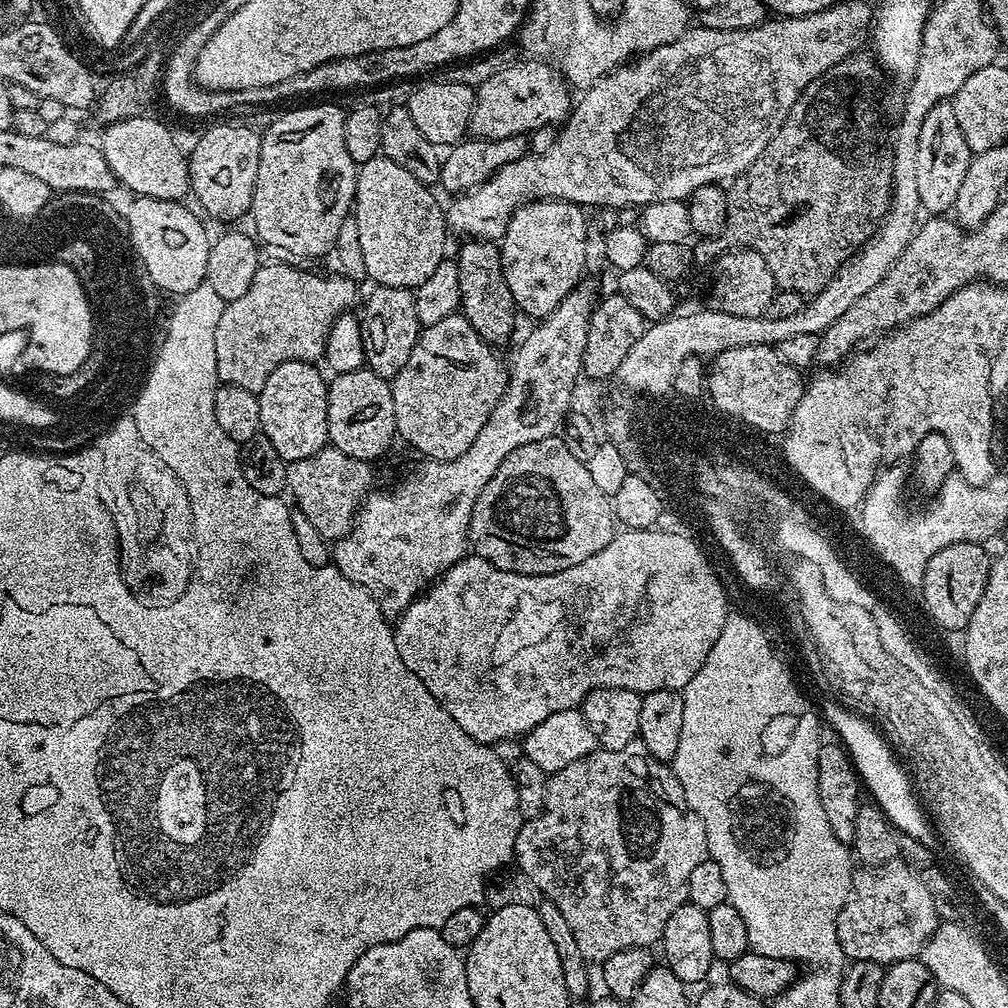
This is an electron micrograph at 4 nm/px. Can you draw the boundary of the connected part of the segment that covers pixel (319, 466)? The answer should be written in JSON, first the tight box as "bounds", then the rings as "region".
{"bounds":[287,446,373,540],"region":[[[326,446],[318,450],[318,454],[310,454],[310,458],[291,461],[287,467],[287,491],[290,494],[292,492],[291,503],[295,511],[306,514],[306,519],[314,525],[318,534],[322,534],[324,540],[341,540],[352,529],[360,503],[373,491],[373,465],[366,460],[350,458],[350,454],[342,454],[342,450]]]}

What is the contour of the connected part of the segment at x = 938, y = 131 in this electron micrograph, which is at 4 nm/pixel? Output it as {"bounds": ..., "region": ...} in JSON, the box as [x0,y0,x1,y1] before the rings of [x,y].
{"bounds":[914,103,973,214],"region":[[[951,103],[934,106],[934,110],[930,110],[926,118],[922,118],[922,130],[918,130],[918,150],[914,163],[918,198],[925,213],[928,211],[928,214],[948,214],[955,209],[958,190],[966,179],[966,170],[973,155],[966,146],[966,138],[962,138],[962,126],[958,126],[958,118],[954,118]]]}

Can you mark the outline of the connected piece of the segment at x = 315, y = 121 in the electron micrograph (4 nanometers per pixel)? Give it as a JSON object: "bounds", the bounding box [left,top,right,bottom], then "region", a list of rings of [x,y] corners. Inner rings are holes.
{"bounds":[250,104,358,256],"region":[[[308,104],[305,108],[292,108],[289,112],[284,112],[268,129],[263,129],[260,137],[260,157],[258,158],[258,178],[254,182],[254,198],[250,209],[250,221],[256,227],[255,235],[261,241],[265,240],[272,248],[281,248],[284,252],[289,252],[292,256],[324,256],[333,251],[338,238],[338,229],[342,222],[353,211],[356,198],[356,173],[358,165],[350,158],[350,153],[346,150],[346,130],[344,129],[345,109],[340,109],[336,104]]]}

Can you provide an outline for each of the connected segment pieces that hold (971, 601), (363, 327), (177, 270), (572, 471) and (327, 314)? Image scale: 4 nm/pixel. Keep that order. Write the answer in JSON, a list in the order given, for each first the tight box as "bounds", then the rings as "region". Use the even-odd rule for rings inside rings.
[{"bounds":[918,542,993,633],"region":[[[954,542],[950,546],[942,546],[930,562],[926,562],[924,577],[918,589],[918,595],[924,599],[924,608],[928,611],[927,619],[936,624],[945,624],[956,633],[961,631],[968,619],[969,612],[982,598],[986,590],[988,575],[992,569],[993,557],[983,543]]]},{"bounds":[360,286,422,381],"region":[[[376,286],[371,289],[373,292],[368,297],[363,297],[362,308],[364,312],[360,316],[360,337],[364,343],[364,362],[372,369],[374,374],[378,374],[383,380],[391,381],[393,376],[406,366],[406,361],[410,358],[410,350],[414,350],[416,340],[419,338],[422,326],[418,322],[418,310],[414,310],[415,291],[411,288],[399,288],[398,286]]]},{"bounds":[132,197,210,295],"region":[[[135,197],[136,207],[132,208],[132,229],[136,238],[136,245],[147,261],[149,272],[155,276],[160,284],[166,288],[173,288],[181,295],[195,288],[201,287],[206,280],[206,266],[208,265],[208,246],[210,235],[204,229],[204,224],[179,200],[159,200],[156,197]]]},{"bounds":[468,435,618,576],"region":[[[554,435],[542,438],[538,442],[526,442],[526,446],[518,446],[518,450],[510,453],[502,462],[502,466],[498,466],[494,478],[490,478],[490,482],[486,482],[482,494],[478,494],[478,502],[474,502],[472,527],[468,533],[468,542],[475,555],[481,556],[498,570],[522,574],[523,576],[545,576],[562,570],[570,570],[570,566],[578,566],[578,562],[586,562],[586,558],[598,554],[598,550],[602,550],[602,546],[611,542],[617,531],[618,521],[613,515],[613,501],[602,490],[598,490],[594,478],[590,478],[587,463],[574,458],[574,454],[570,454],[570,450],[564,445],[563,439],[559,435]]]},{"bounds":[214,263,358,394],"region":[[[261,263],[260,268],[254,274],[254,282],[250,282],[250,287],[246,289],[246,294],[242,294],[242,298],[234,298],[233,300],[227,301],[222,310],[222,318],[218,318],[218,326],[214,330],[214,358],[216,359],[217,381],[219,381],[220,384],[242,386],[242,390],[250,390],[258,394],[262,390],[262,386],[266,386],[266,378],[270,378],[270,374],[274,374],[274,370],[278,370],[278,366],[282,366],[282,362],[286,362],[287,360],[319,361],[321,357],[323,357],[326,338],[330,334],[330,326],[332,323],[335,322],[343,312],[355,309],[358,304],[358,296],[356,300],[357,281],[349,280],[348,277],[343,274],[335,275],[336,276],[319,276],[316,272],[307,272],[304,268],[295,268],[292,264]]]}]

